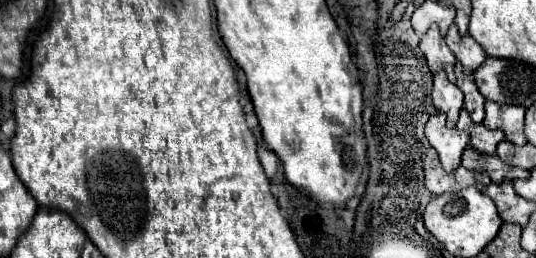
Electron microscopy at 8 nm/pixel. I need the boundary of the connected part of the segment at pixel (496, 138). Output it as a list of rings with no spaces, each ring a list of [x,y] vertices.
[[[482,123],[472,127],[470,145],[472,145],[476,151],[482,151],[482,153],[486,153],[486,155],[494,155],[494,153],[496,153],[496,145],[498,145],[500,141],[504,141],[502,131],[492,131],[492,129],[484,127]]]

